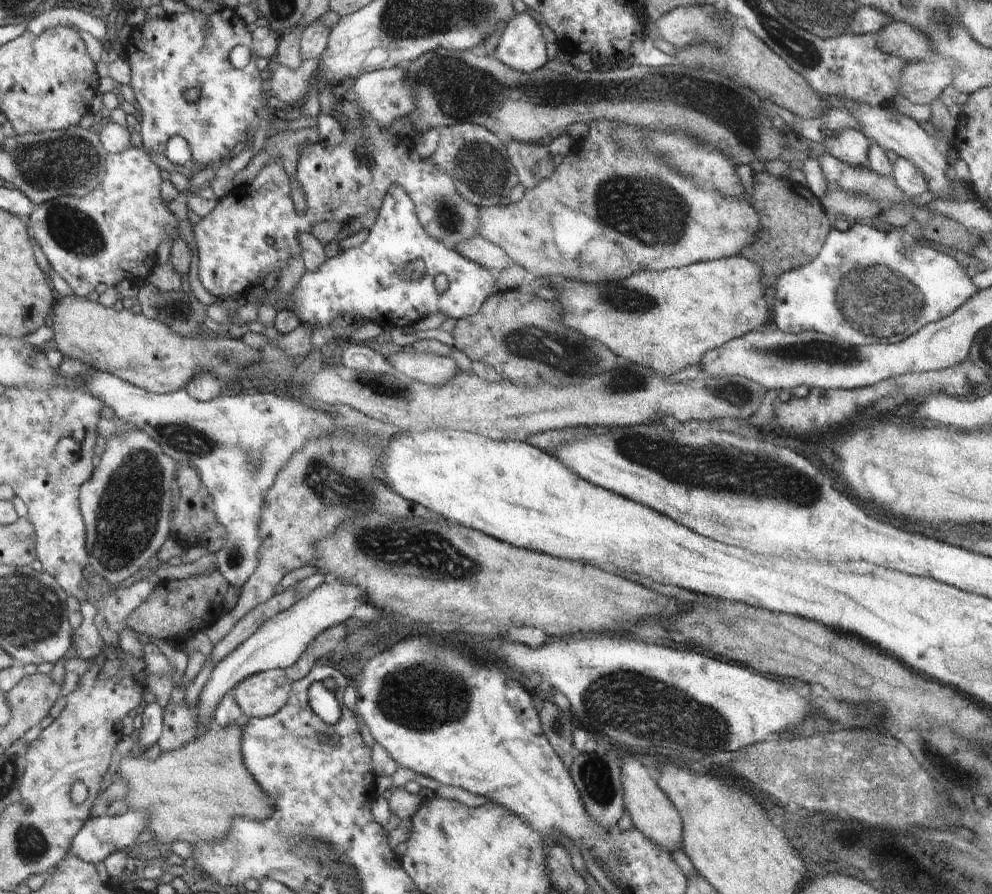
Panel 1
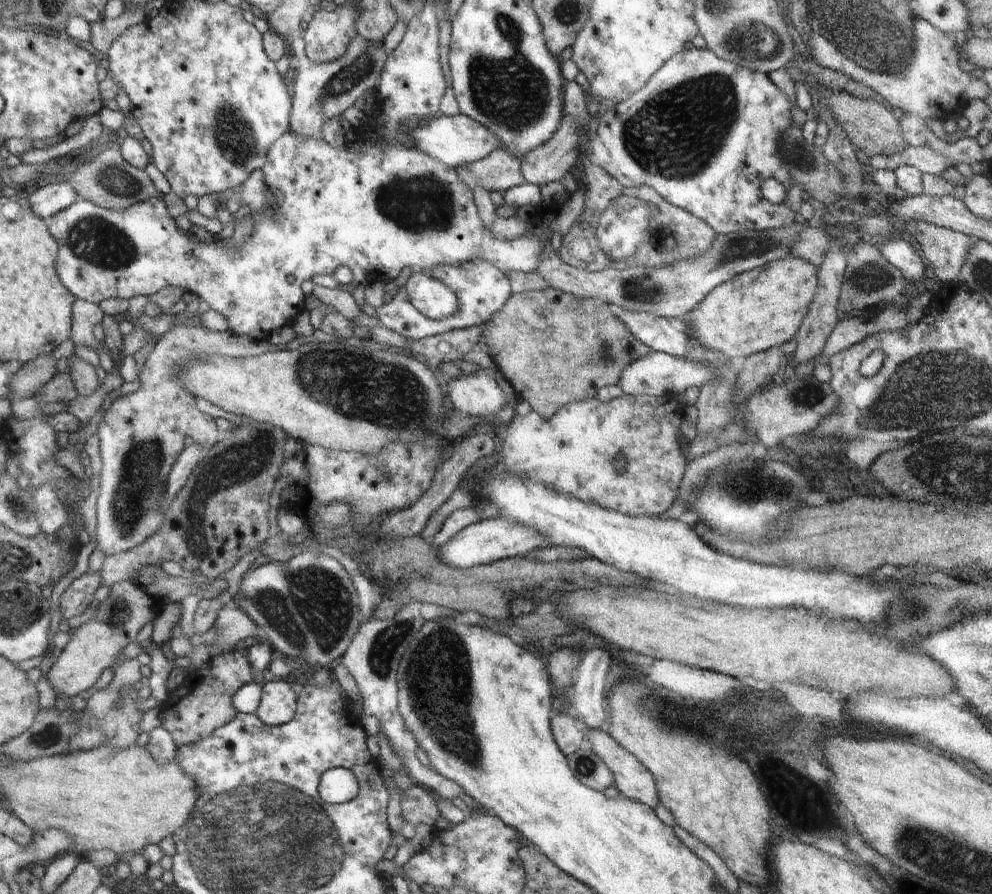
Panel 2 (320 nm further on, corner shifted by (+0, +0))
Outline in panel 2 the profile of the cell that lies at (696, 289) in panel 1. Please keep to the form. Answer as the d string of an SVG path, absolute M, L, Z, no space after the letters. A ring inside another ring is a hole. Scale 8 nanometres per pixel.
M796 256L767 262L760 268L737 274L711 290L699 307L689 312L686 327L695 332L696 342L708 349L709 353L718 352L730 359L734 356L747 357L772 347L781 347L791 340L799 331L816 291L817 267L811 262Z

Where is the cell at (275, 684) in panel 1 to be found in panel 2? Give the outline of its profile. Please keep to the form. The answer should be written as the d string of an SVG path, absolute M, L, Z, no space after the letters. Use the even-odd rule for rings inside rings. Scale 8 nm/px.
M279 678L262 681L262 696L255 715L268 726L280 726L294 719L296 696L292 688Z

